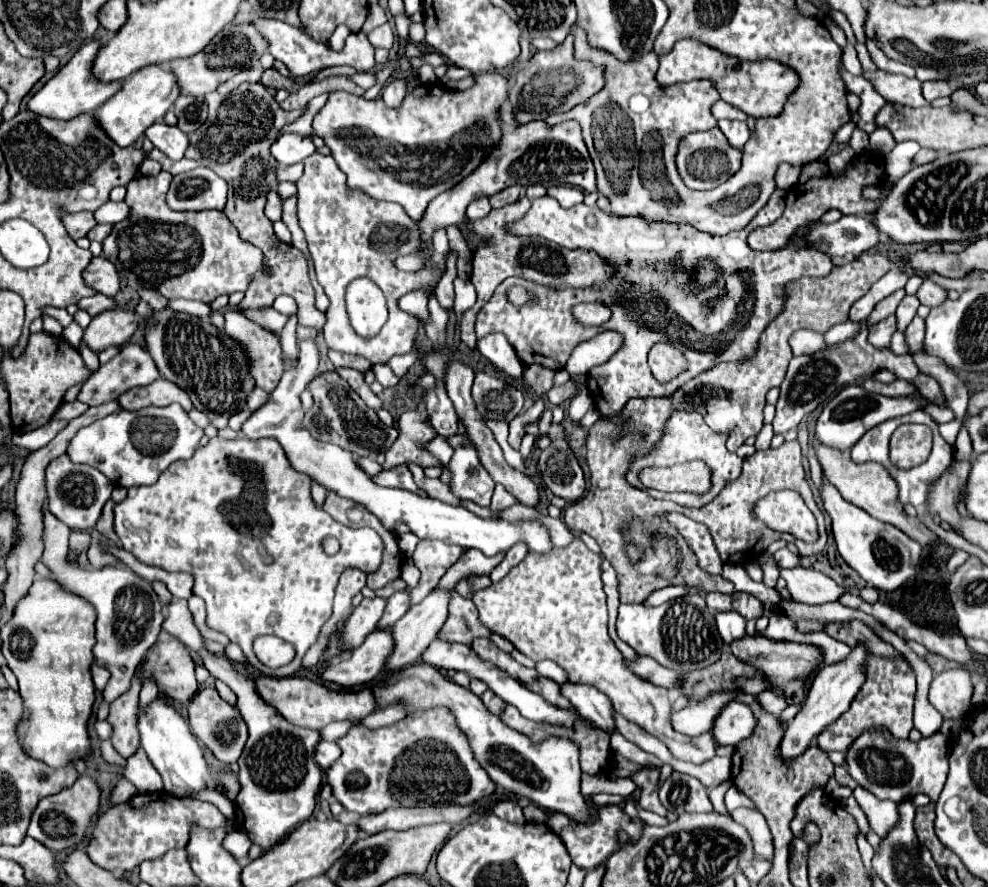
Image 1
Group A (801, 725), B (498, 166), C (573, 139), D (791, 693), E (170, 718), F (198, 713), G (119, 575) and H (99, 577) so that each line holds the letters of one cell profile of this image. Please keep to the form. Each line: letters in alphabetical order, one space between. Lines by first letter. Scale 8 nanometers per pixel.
A
B C
D
E
F
G H

